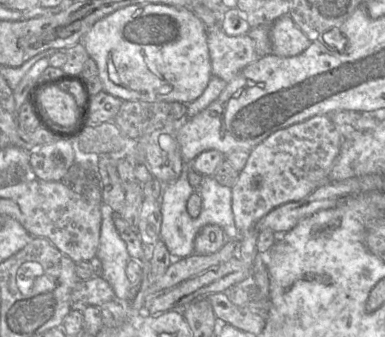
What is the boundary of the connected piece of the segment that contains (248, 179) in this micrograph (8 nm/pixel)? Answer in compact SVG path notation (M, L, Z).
M315 115L270 134L256 145L239 172L232 191L232 211L239 235L238 257L253 268L259 254L255 223L271 210L288 202L300 201L327 182L342 143L342 136L329 115Z

